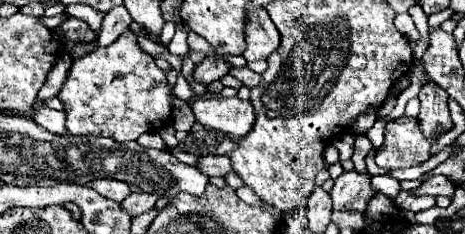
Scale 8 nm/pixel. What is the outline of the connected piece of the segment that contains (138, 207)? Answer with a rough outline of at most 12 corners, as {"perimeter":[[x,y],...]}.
{"perimeter":[[133,194],[121,204],[131,218],[151,210],[157,196]]}

